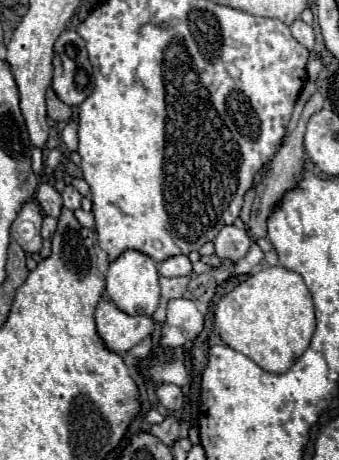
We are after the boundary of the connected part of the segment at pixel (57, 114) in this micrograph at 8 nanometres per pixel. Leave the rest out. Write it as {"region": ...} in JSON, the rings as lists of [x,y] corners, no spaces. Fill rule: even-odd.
{"region":[[[52,89],[46,91],[46,105],[48,105],[48,117],[54,121],[70,121],[72,109],[64,103],[60,103],[60,99],[56,99],[56,93]]]}

